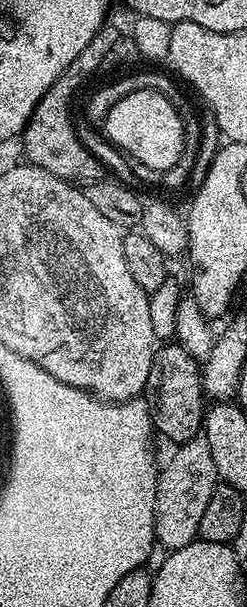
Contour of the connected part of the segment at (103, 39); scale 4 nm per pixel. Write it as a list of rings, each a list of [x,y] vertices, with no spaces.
[[[112,25],[98,27],[95,37],[83,48],[83,53],[67,65],[67,69],[43,93],[39,105],[34,109],[29,123],[25,126],[23,140],[25,139],[25,155],[32,166],[47,169],[47,173],[55,173],[55,177],[66,179],[74,185],[88,185],[96,183],[102,178],[103,166],[91,152],[89,152],[77,136],[77,124],[74,117],[69,116],[69,98],[85,83],[85,78],[98,66],[104,64],[107,53],[111,53],[111,45],[119,38],[119,31]]]

